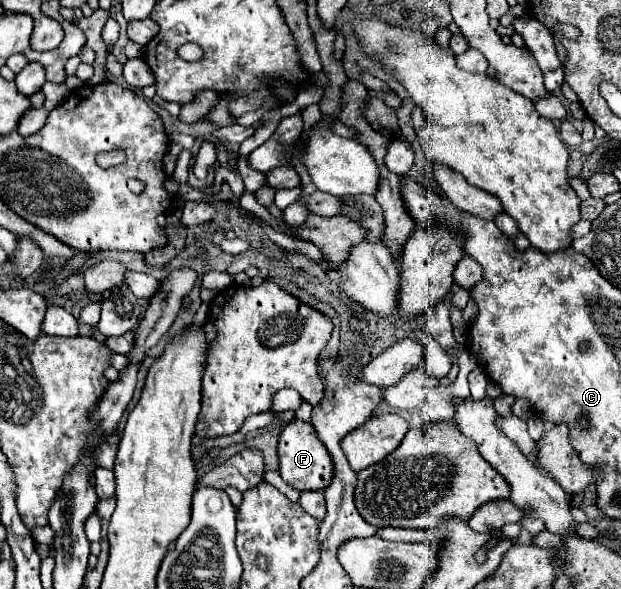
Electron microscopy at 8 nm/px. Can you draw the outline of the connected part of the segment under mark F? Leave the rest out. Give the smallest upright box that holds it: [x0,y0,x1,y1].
[277,419,333,491]

